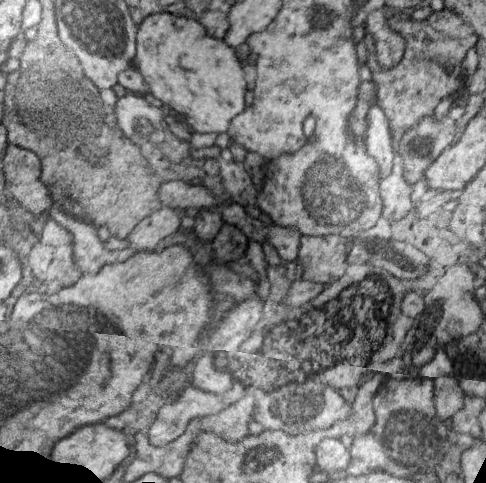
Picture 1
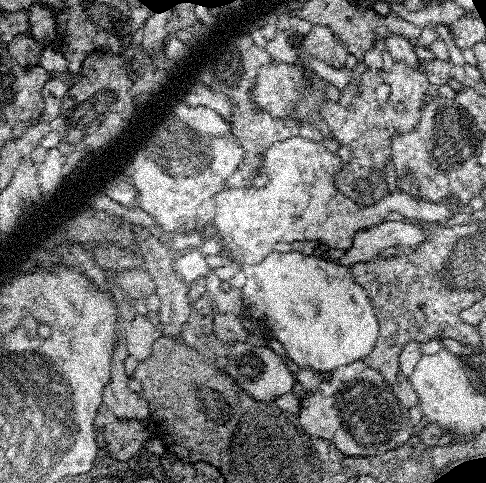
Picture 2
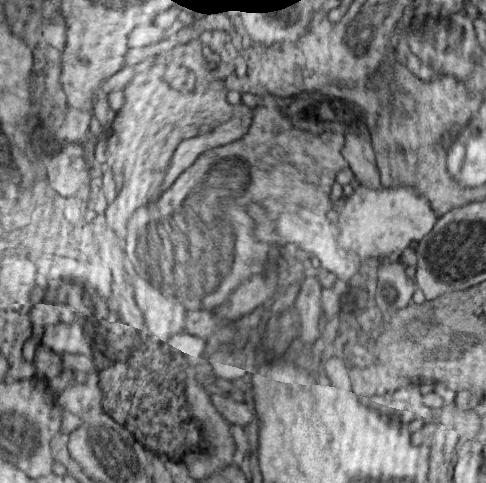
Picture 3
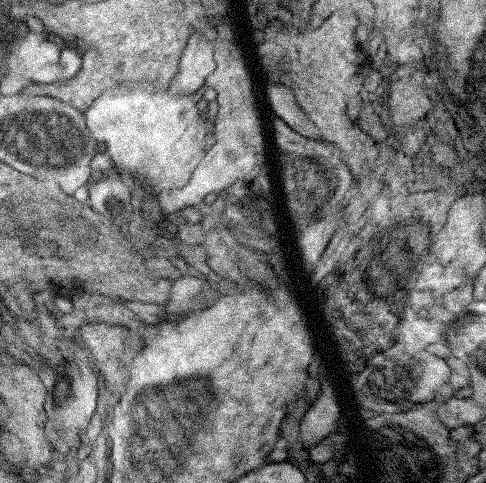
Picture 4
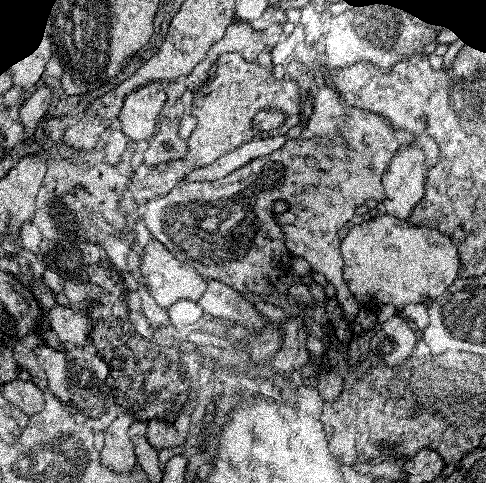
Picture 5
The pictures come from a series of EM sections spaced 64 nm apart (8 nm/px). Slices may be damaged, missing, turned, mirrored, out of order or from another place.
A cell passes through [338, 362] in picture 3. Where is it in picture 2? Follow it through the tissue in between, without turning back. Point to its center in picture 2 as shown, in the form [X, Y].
[138, 341]

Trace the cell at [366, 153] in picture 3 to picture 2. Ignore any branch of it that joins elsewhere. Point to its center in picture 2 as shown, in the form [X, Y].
[368, 244]

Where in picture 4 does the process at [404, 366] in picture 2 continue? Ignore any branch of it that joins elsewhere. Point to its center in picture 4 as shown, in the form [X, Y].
[70, 62]

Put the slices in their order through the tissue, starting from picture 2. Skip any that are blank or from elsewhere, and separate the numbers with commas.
2, 1, 5, 4, 3

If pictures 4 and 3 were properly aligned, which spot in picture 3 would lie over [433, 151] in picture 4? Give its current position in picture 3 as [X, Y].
[58, 225]

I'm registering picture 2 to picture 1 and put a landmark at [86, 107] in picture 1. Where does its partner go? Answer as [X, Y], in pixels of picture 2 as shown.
[275, 426]

